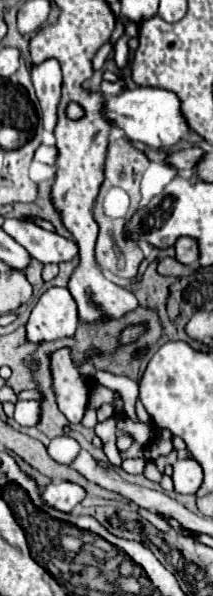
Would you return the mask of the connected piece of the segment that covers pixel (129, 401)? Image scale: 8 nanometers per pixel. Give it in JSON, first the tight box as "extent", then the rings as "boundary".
{"extent":[94,371,139,422],"boundary":[[[97,371],[94,380],[113,391],[118,391],[124,402],[124,411],[133,421],[139,422],[135,404],[139,398],[139,384],[125,376],[117,376],[106,371]]]}

